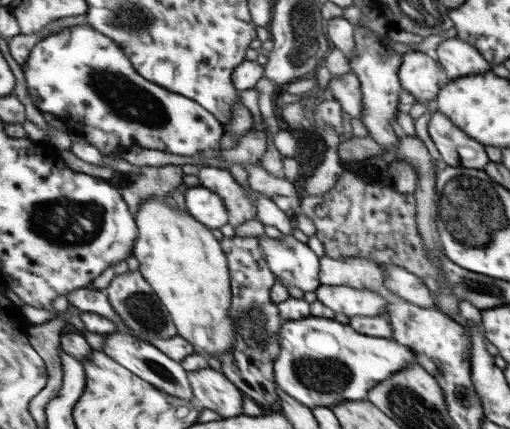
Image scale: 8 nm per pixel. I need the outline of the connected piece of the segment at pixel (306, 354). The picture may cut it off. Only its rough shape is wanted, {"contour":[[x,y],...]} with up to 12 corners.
{"contour":[[334,319],[282,321],[276,389],[309,409],[363,400],[416,362]]}

